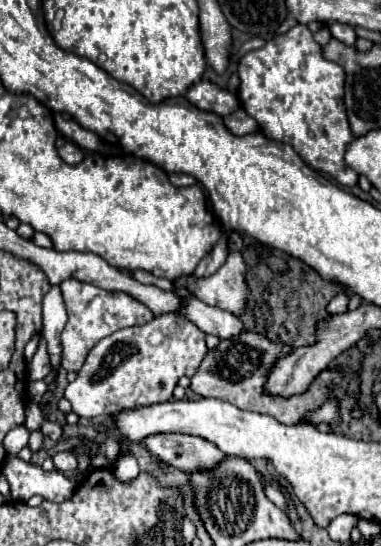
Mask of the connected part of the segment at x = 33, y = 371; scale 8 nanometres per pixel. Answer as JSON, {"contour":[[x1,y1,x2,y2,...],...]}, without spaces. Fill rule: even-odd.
{"contour":[[42,340,38,350,36,350,36,354,34,354,34,358,28,362,28,376,30,376,30,380,42,380,50,372,52,372,52,364,50,364,50,356,48,356,46,344]]}

